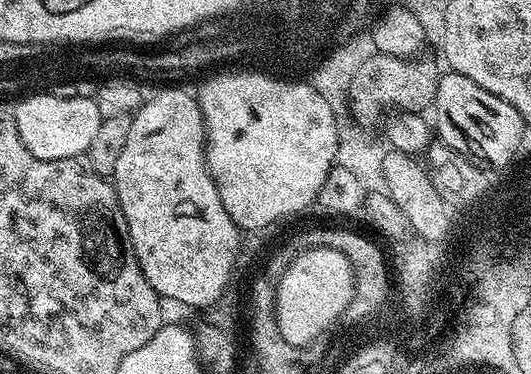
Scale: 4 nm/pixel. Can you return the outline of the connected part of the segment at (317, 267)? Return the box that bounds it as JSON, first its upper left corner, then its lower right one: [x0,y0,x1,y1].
[276,248,356,349]

